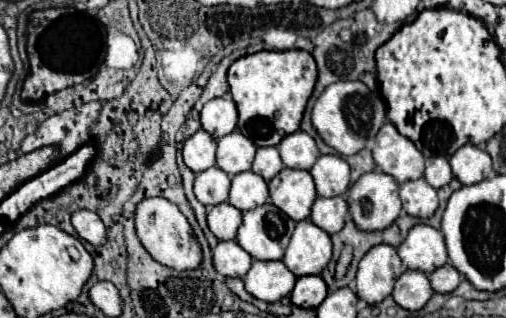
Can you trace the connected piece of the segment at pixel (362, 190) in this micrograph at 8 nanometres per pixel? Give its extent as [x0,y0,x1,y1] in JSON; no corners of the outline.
[347,172,401,232]

